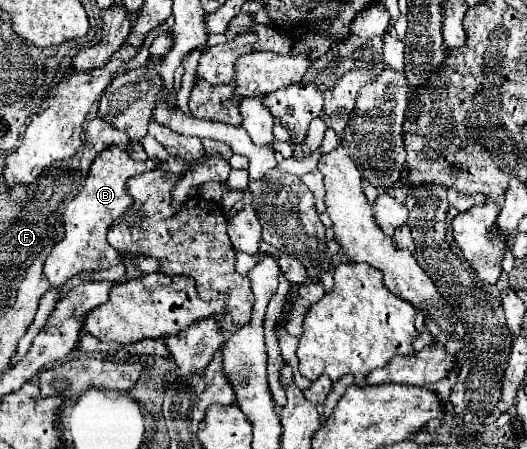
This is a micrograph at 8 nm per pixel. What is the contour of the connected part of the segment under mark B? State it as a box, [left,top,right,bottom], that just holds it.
[43,146,145,290]

